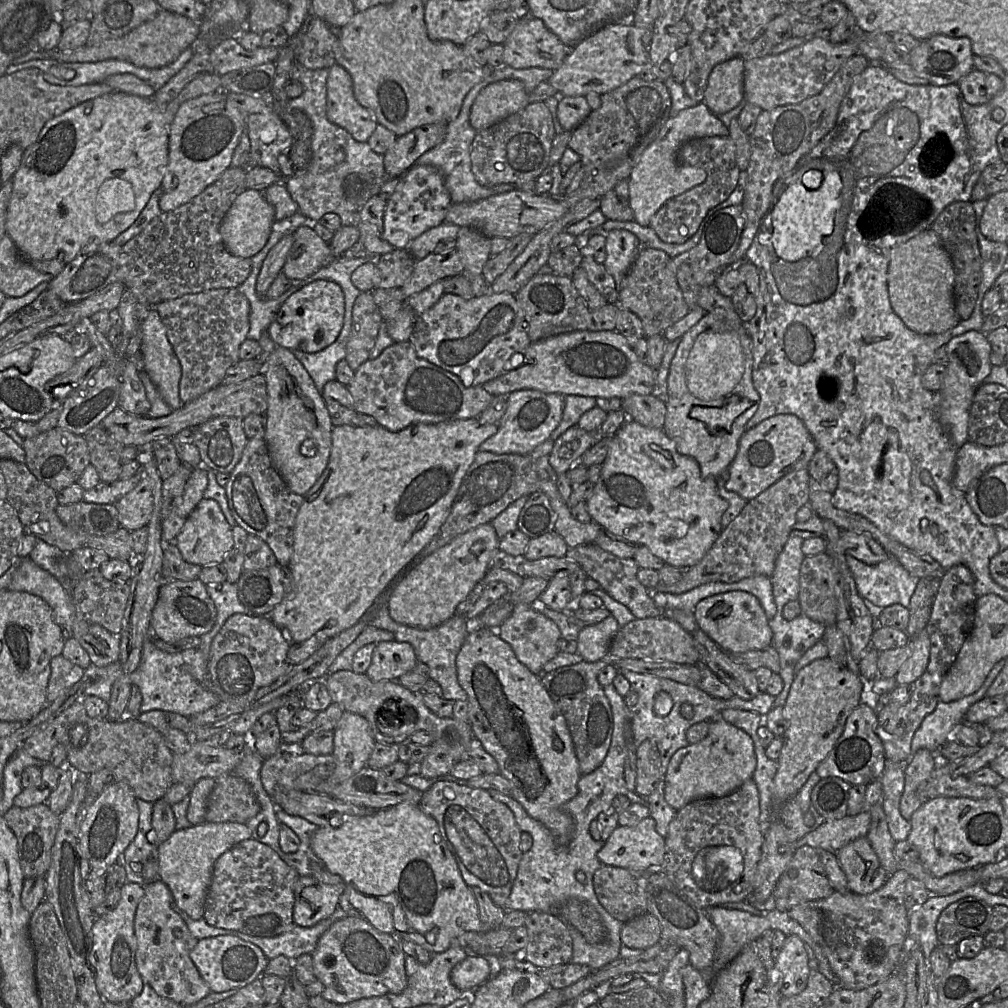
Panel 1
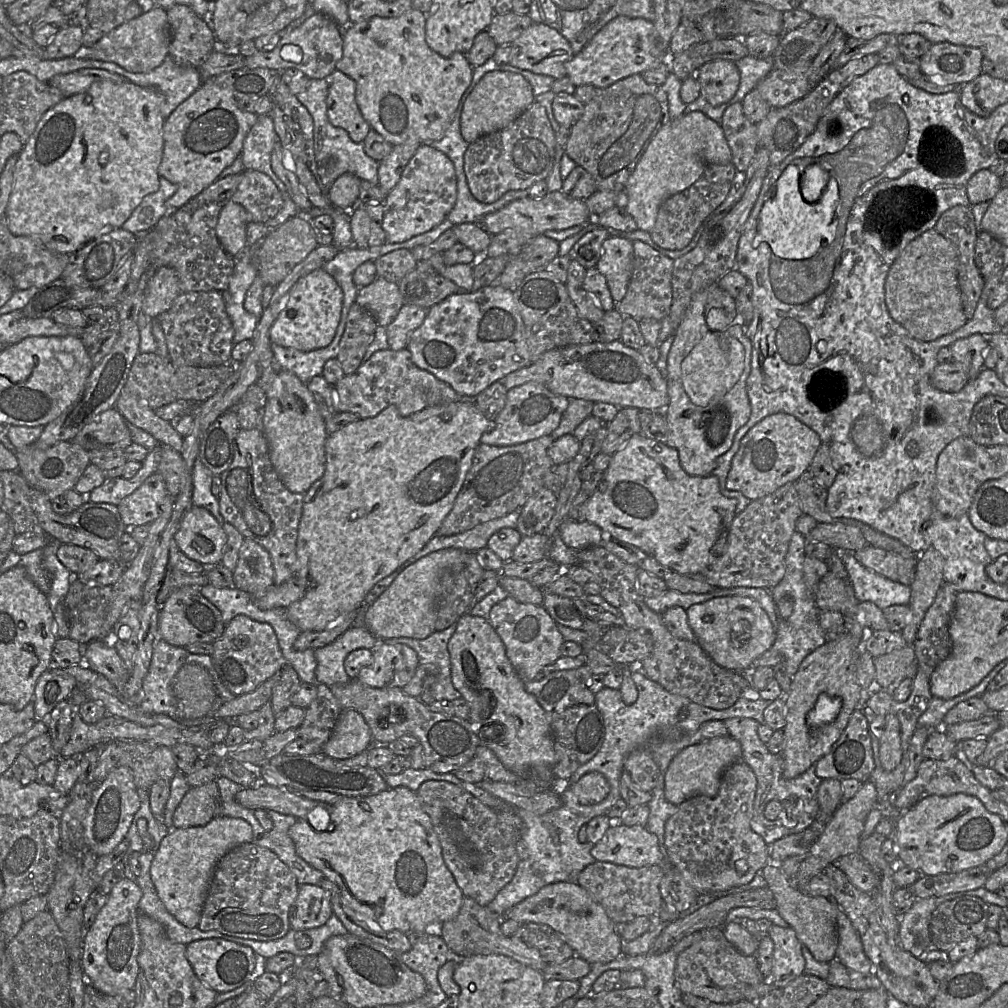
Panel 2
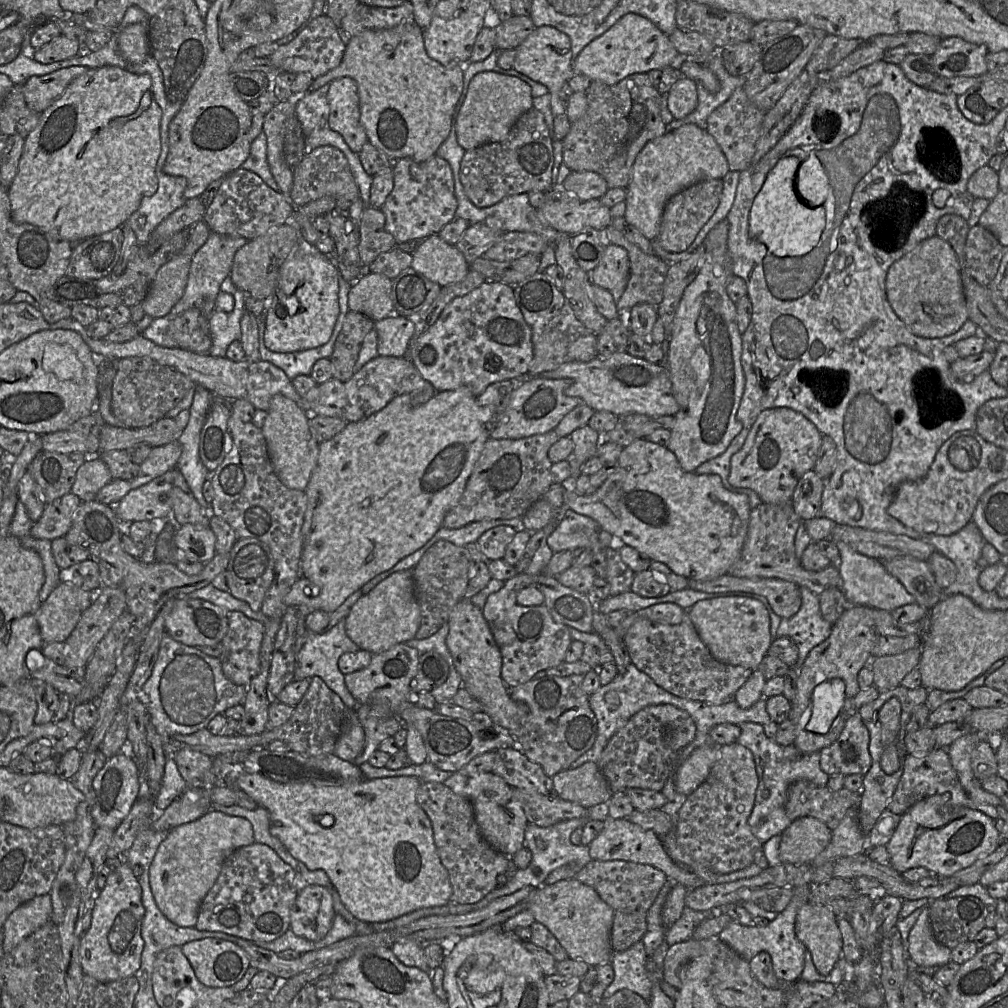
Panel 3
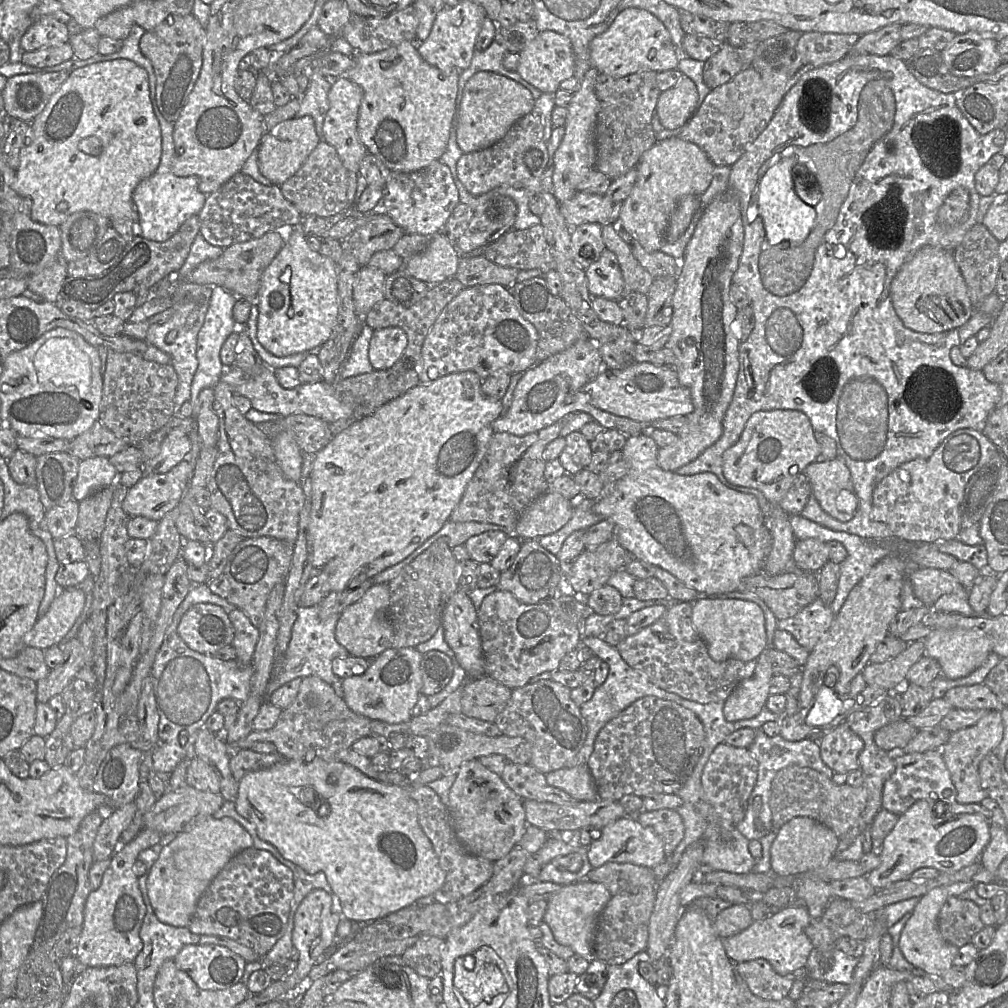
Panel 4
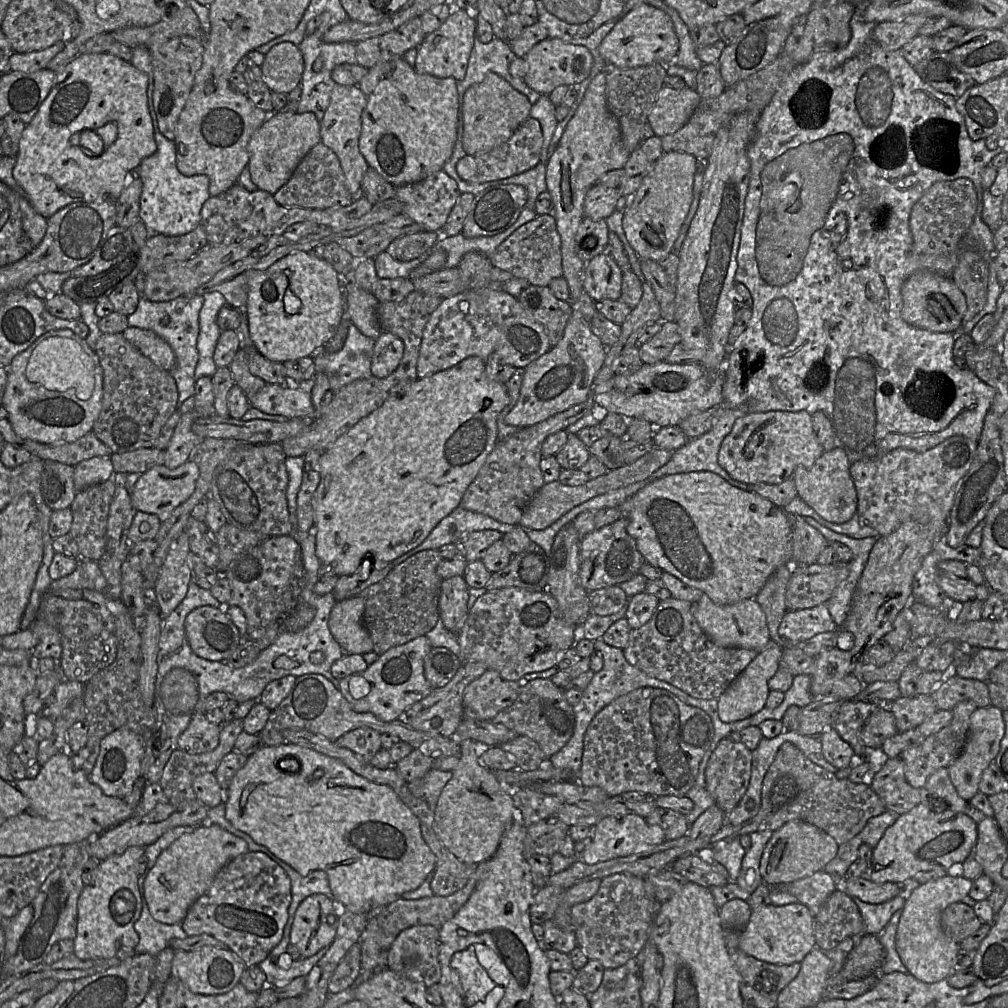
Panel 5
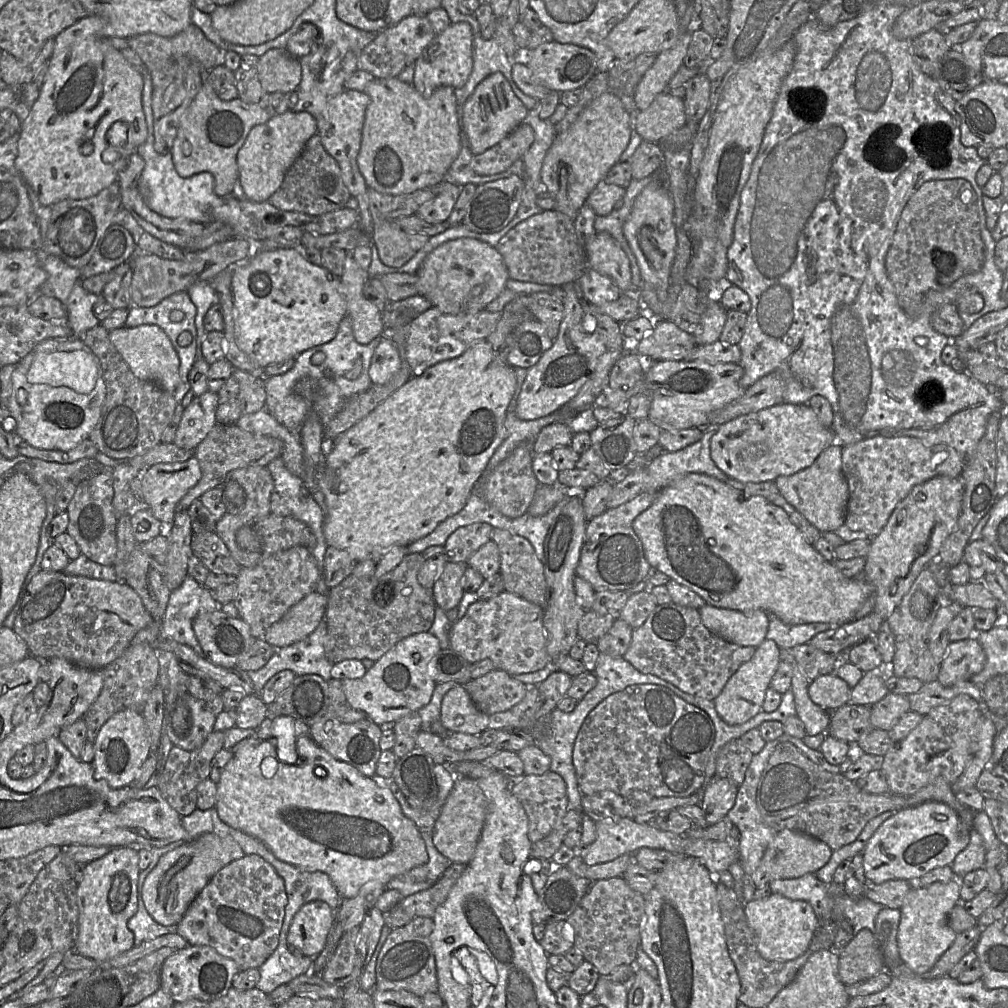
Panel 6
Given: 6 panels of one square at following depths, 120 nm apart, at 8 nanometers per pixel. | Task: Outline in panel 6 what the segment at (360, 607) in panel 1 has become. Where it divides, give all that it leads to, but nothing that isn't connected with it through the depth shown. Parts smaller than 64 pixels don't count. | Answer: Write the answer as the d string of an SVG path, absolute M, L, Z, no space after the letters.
M482 339L474 344L472 344L462 355L459 357L445 360L442 362L439 362L433 366L428 367L424 373L420 376L412 376L402 387L400 387L398 390L396 390L393 394L391 394L386 400L384 400L382 403L380 403L368 416L360 420L358 423L356 423L353 427L348 429L346 432L341 434L338 438L336 438L334 441L328 441L328 446L326 449L326 456L324 459L324 465L322 466L322 471L319 471L319 483L318 483L318 489L323 492L326 500L327 505L327 514L325 516L324 520L324 527L323 527L323 533L326 539L326 543L328 546L333 546L337 549L346 551L350 557L356 562L364 561L367 559L372 558L379 558L383 554L385 554L390 548L393 546L408 546L411 543L427 536L430 534L441 522L446 520L447 518L457 514L460 510L463 509L465 506L468 498L470 497L473 488L486 469L486 466L488 465L489 460L497 450L497 448L501 445L505 438L505 428L504 428L504 421L507 414L507 408L511 402L511 399L515 393L516 389L516 372L515 368L510 366L507 362L502 362L498 360L492 351L492 347L487 339Z

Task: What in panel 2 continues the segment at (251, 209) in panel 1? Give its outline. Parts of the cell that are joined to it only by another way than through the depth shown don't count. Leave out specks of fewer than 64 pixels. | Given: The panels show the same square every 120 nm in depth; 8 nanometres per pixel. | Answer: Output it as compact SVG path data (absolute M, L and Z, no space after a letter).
M227 201L220 212L216 235L223 249L232 257L246 246L246 227L249 215L240 204Z

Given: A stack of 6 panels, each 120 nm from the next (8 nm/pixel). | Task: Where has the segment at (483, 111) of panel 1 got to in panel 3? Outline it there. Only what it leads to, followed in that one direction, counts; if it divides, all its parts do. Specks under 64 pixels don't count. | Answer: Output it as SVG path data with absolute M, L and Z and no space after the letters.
M482 71L470 81L457 119L457 141L465 150L503 141L518 118L533 107L532 88L516 76Z

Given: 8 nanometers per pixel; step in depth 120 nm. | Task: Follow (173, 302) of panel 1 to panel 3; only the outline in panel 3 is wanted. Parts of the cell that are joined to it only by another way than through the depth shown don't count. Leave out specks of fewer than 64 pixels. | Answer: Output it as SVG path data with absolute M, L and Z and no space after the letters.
M198 307L176 317L169 326L169 336L179 348L197 354L208 354L212 345L209 319Z

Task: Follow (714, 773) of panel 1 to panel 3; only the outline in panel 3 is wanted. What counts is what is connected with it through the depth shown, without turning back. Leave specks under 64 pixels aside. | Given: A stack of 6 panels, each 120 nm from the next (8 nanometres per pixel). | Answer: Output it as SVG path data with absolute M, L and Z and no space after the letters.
M704 745L697 748L679 766L675 775L675 788L679 793L689 796L707 779L712 766L720 758L720 747L718 745Z

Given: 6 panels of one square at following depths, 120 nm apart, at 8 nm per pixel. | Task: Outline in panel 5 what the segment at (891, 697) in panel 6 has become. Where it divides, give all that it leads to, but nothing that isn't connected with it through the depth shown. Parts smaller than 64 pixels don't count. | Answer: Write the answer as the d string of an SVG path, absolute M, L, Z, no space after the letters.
M930 695L899 697L890 704L884 705L887 705L893 713L899 732L918 728L921 723L938 711Z

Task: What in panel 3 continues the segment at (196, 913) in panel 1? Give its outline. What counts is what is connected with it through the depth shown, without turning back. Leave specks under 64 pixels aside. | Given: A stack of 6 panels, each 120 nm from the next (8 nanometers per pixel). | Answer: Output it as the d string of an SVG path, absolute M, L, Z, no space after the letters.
M213 809L195 821L170 830L150 865L150 886L160 911L180 927L194 927L200 905L217 880L225 860L238 848L254 842L253 828L247 819Z

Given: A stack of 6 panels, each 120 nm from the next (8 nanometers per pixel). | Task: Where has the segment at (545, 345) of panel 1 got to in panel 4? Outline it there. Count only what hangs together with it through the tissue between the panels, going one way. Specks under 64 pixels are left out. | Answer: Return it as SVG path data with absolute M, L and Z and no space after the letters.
M635 362L623 370L603 368L584 387L584 391L591 395L593 406L640 423L689 415L694 411L691 393L679 382L676 370L671 366L657 366L651 362Z

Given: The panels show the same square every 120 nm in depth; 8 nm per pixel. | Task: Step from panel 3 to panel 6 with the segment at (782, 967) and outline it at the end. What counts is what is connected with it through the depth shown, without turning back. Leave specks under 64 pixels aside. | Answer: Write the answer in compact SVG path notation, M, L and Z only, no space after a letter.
M772 893L763 900L752 900L743 905L748 924L755 937L757 951L769 961L789 961L801 956L818 927L818 918L812 906L806 901L791 900Z

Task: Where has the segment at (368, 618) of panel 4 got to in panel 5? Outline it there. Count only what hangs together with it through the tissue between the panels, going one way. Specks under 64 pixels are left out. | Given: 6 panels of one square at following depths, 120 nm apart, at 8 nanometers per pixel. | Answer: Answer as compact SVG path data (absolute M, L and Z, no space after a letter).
M360 596L337 601L329 617L333 638L348 655L373 652L372 639L363 624L365 600Z

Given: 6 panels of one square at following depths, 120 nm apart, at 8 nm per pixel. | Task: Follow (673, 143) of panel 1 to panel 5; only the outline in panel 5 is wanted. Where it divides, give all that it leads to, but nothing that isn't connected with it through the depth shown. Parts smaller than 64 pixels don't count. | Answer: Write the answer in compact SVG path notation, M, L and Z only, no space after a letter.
M664 152L652 170L645 176L639 189L630 197L624 210L622 226L629 244L640 259L663 260L672 251L681 227L693 202L694 177L698 169L698 159L681 152Z

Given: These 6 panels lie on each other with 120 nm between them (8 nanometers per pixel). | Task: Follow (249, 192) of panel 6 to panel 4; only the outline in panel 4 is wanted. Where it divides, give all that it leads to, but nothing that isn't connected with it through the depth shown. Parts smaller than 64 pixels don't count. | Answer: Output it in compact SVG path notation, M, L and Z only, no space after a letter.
M311 116L294 117L266 131L258 146L258 166L263 176L273 185L281 186L304 164L311 152L322 140L318 136Z

